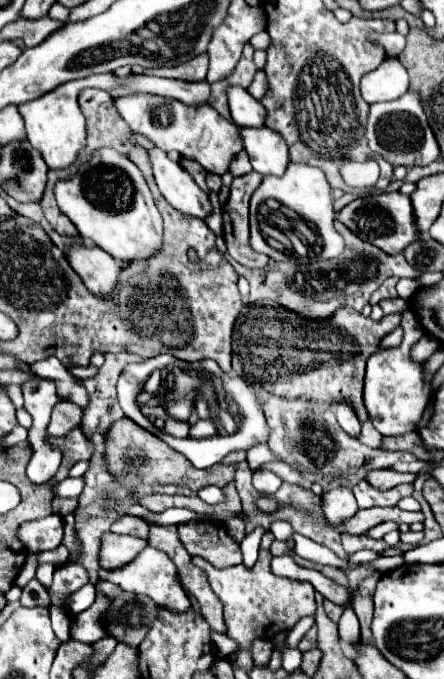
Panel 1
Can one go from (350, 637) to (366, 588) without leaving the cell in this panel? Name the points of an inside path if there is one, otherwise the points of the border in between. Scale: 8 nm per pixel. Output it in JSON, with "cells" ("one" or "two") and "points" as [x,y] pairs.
{"cells":"two","points":[[351,608],[354,610],[354,613],[356,613],[359,619],[361,629],[361,642]]}

